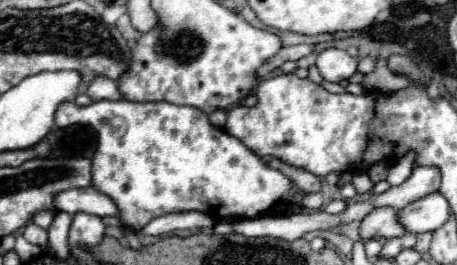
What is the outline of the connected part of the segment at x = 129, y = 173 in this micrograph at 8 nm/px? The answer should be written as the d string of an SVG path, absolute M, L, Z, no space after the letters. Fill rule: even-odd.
M126 99L98 101L88 107L62 103L56 113L56 125L64 127L72 123L88 125L96 131L98 149L92 157L92 187L116 203L120 223L134 233L166 213L202 211L212 219L258 217L280 199L302 201L304 197L292 187L288 177L270 169L260 157L256 157L224 129L212 127L208 115L196 107L180 107L172 103L132 103Z

